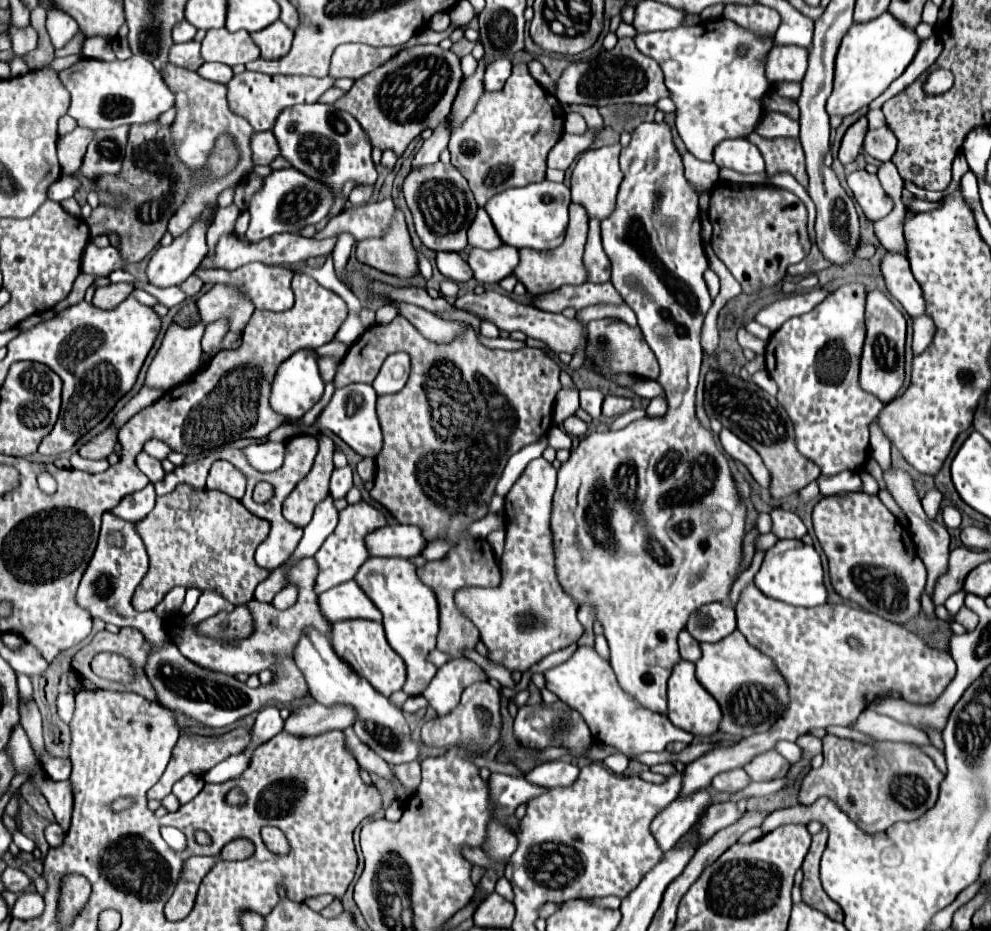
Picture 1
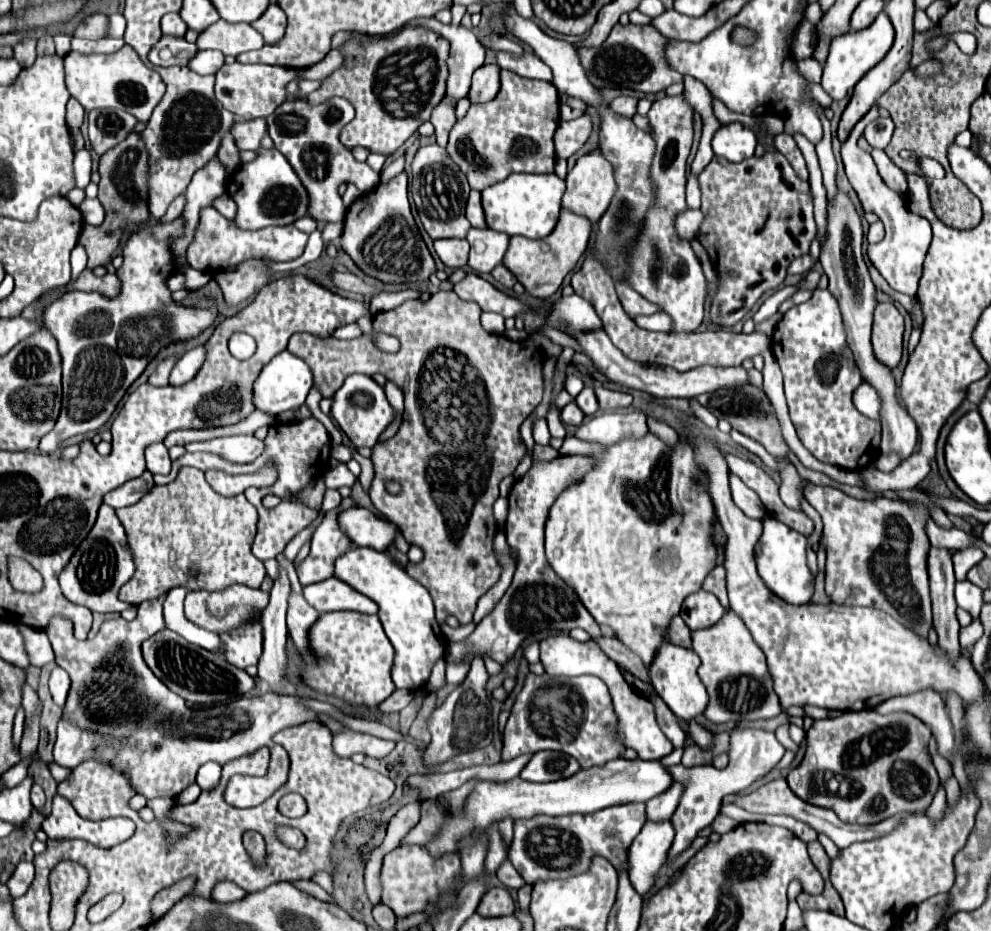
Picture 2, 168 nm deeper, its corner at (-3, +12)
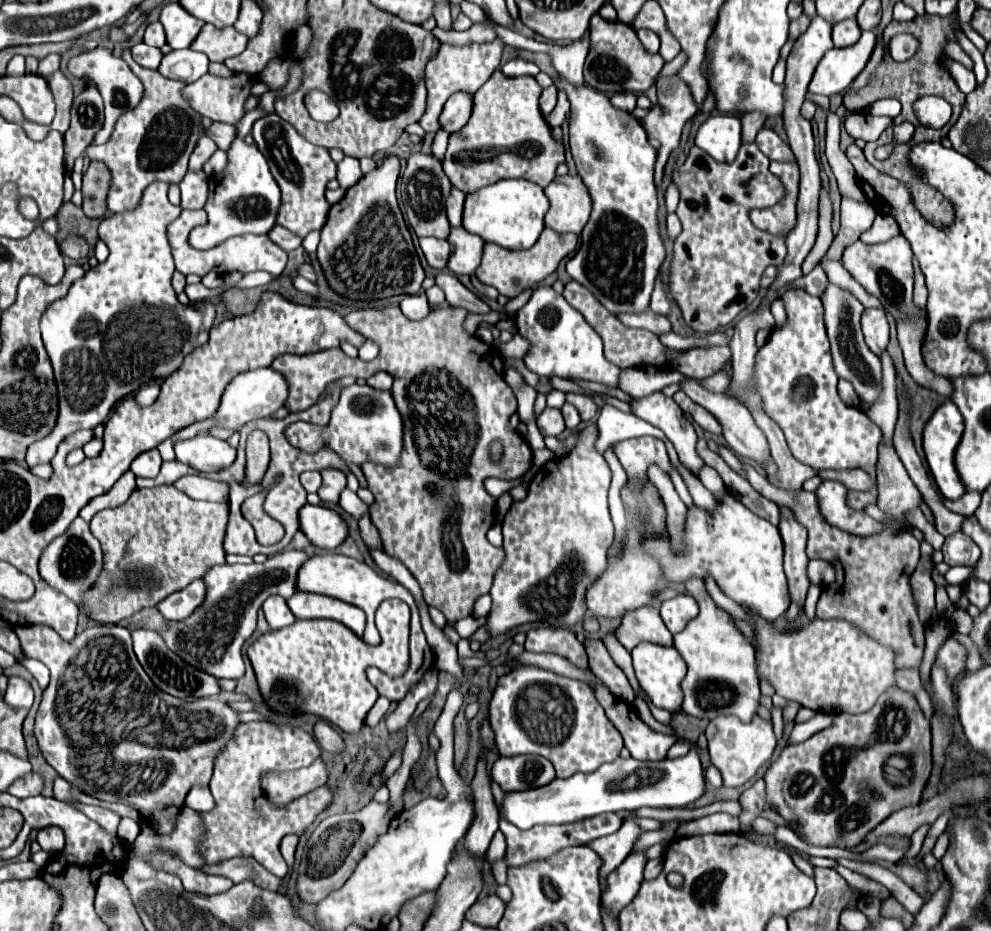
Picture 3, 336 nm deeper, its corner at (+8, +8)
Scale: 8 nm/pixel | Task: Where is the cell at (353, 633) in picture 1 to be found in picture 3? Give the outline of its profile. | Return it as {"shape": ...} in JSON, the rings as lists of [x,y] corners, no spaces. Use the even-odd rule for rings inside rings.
{"shape":[[[297,620],[295,624],[265,632],[261,634],[249,648],[247,658],[251,660],[251,666],[255,670],[257,686],[261,692],[261,698],[267,702],[267,706],[277,714],[315,714],[323,720],[329,720],[331,724],[339,726],[347,734],[355,734],[361,730],[367,712],[373,708],[375,700],[379,698],[373,684],[369,684],[365,676],[367,666],[377,666],[381,672],[389,676],[401,676],[405,674],[409,666],[409,648],[401,646],[399,640],[395,642],[383,642],[377,648],[369,648],[363,644],[361,638],[357,638],[349,628],[345,628],[341,622],[331,620]]]}

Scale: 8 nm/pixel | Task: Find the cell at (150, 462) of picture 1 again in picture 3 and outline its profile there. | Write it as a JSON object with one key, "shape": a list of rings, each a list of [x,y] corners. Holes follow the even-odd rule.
{"shape":[[[157,448],[139,454],[131,464],[131,472],[141,478],[155,478],[159,468],[161,468],[161,456]]]}

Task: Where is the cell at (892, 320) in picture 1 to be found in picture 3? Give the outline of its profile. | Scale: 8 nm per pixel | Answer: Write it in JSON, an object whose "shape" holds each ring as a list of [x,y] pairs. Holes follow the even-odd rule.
{"shape":[[[867,308],[861,316],[861,330],[865,344],[873,354],[881,354],[889,342],[889,322],[883,308]]]}

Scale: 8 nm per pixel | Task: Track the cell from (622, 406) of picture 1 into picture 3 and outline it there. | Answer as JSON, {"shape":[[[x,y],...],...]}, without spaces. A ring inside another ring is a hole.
{"shape":[[[567,394],[567,402],[573,404],[581,416],[583,422],[591,422],[595,416],[597,416],[597,410],[599,406],[595,404],[593,398],[589,396],[579,396],[579,394]]]}

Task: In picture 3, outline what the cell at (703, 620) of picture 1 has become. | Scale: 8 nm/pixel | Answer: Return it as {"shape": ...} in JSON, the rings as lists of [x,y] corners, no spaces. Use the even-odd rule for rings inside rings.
{"shape":[[[681,594],[681,596],[675,596],[671,600],[665,600],[659,606],[659,612],[661,612],[661,618],[663,618],[665,626],[669,628],[669,632],[677,634],[685,628],[685,624],[689,620],[693,620],[697,616],[699,608],[697,608],[697,602],[693,600],[693,596]]]}

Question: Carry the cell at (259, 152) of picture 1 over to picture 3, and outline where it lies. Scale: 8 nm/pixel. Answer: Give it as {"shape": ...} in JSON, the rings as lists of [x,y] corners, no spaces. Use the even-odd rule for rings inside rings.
{"shape":[[[213,122],[207,130],[203,130],[221,150],[227,150],[229,144],[233,142],[235,136],[235,126],[231,124],[221,124],[221,122]]]}

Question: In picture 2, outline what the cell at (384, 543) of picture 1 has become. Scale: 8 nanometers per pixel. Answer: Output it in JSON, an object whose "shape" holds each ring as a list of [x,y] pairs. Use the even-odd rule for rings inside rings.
{"shape":[[[350,508],[340,514],[340,528],[348,532],[348,538],[356,546],[368,546],[374,550],[388,550],[394,544],[400,528],[384,518],[374,516],[366,508]]]}

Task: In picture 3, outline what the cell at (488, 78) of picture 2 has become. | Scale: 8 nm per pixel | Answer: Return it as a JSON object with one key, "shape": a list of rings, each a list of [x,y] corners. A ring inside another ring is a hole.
{"shape":[[[457,92],[457,96],[451,96],[445,102],[445,108],[439,116],[441,130],[445,130],[449,134],[455,134],[467,124],[469,116],[471,116],[471,96],[465,96],[463,92]]]}

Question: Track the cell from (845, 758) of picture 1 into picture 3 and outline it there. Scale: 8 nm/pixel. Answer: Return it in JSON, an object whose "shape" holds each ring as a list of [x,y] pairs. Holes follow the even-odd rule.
{"shape":[[[891,688],[891,690],[887,690],[887,692],[883,692],[883,694],[879,696],[877,704],[875,704],[871,710],[861,712],[861,714],[847,714],[847,712],[835,714],[835,716],[833,716],[833,724],[831,724],[829,728],[825,728],[825,730],[813,734],[809,740],[805,740],[805,742],[801,742],[801,744],[797,744],[797,746],[787,746],[787,748],[781,752],[781,756],[767,768],[763,780],[765,780],[765,786],[767,786],[767,800],[773,804],[773,808],[777,810],[777,814],[783,816],[783,818],[795,828],[795,834],[797,834],[801,840],[805,838],[805,842],[809,842],[809,844],[813,844],[813,846],[855,848],[855,846],[859,846],[859,844],[865,840],[865,836],[867,836],[869,832],[873,832],[889,814],[893,814],[895,810],[901,810],[901,808],[905,808],[905,806],[915,806],[915,804],[921,800],[921,790],[923,790],[923,786],[925,786],[929,774],[931,774],[931,724],[929,724],[929,720],[925,718],[925,714],[923,714],[923,710],[921,710],[921,706],[917,704],[917,700],[915,700],[913,694],[909,694],[909,692],[901,690],[901,688]],[[893,754],[897,754],[897,756],[901,756],[901,758],[907,758],[909,762],[901,760],[901,762],[889,764],[887,760],[889,760]]]}

